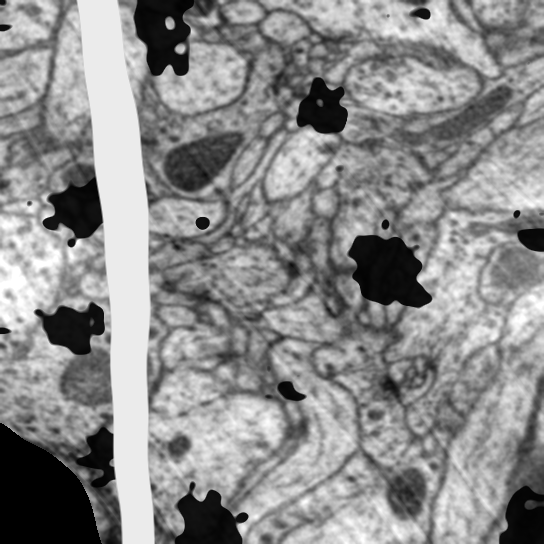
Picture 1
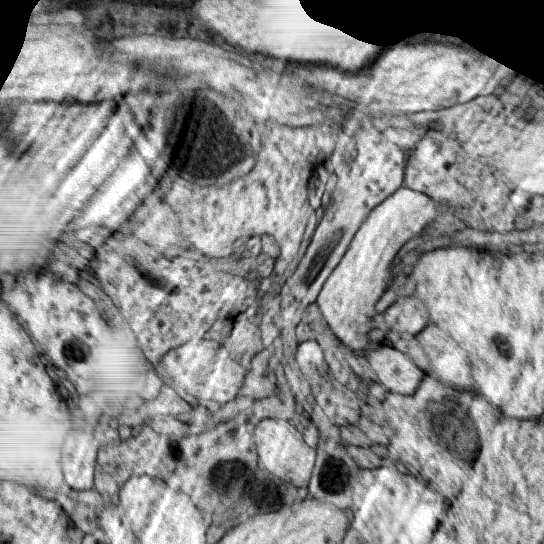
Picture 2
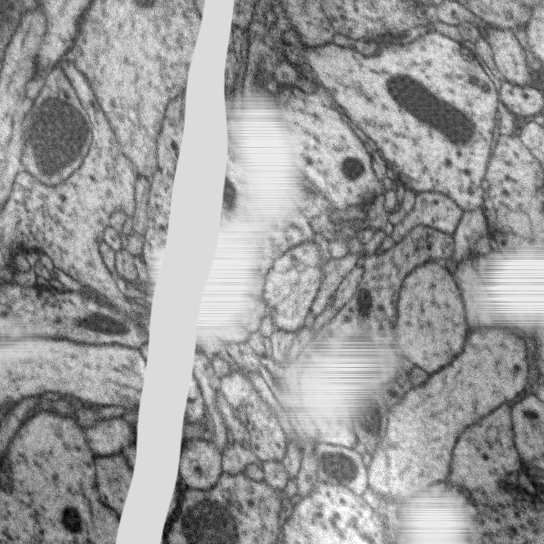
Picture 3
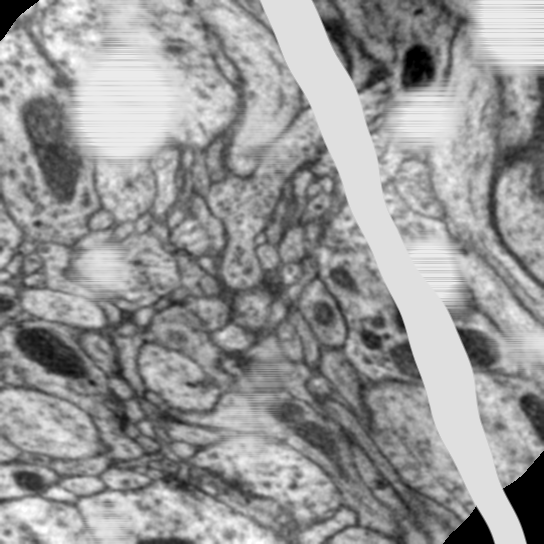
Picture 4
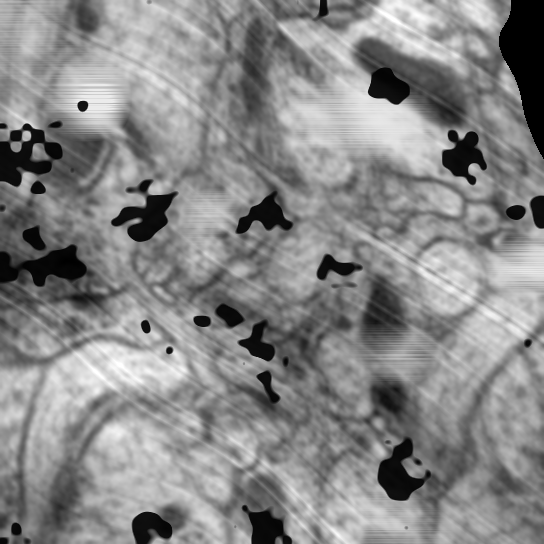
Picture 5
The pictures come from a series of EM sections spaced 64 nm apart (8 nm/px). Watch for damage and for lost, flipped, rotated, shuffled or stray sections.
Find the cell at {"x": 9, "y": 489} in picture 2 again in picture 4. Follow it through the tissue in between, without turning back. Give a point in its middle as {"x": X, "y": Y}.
{"x": 48, "y": 536}

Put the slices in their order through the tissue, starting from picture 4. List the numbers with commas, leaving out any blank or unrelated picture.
4, 1, 5, 3, 2

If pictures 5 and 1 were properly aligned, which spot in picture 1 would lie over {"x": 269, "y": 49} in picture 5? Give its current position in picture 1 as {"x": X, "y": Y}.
{"x": 480, "y": 97}

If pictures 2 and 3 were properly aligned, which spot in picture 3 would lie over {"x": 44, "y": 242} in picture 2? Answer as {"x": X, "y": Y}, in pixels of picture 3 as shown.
{"x": 238, "y": 87}

